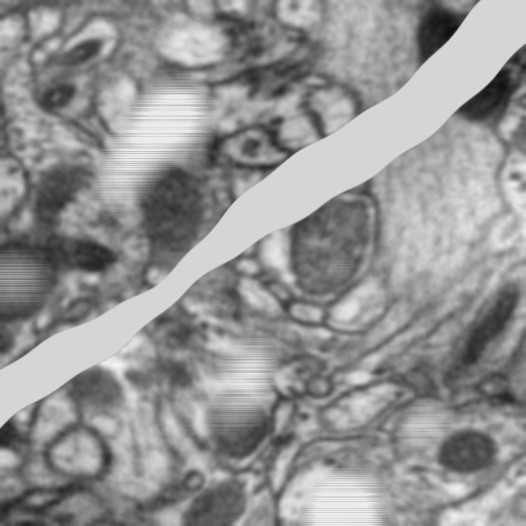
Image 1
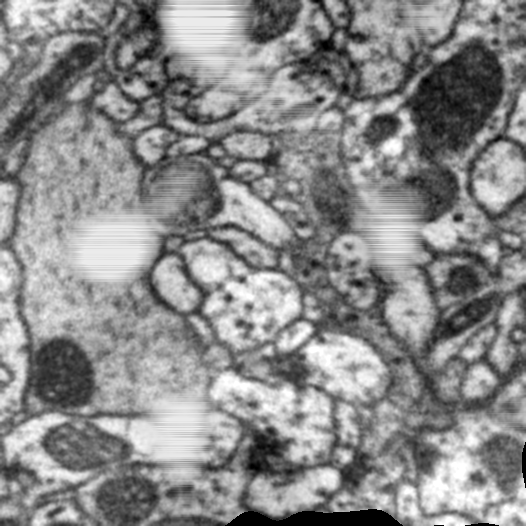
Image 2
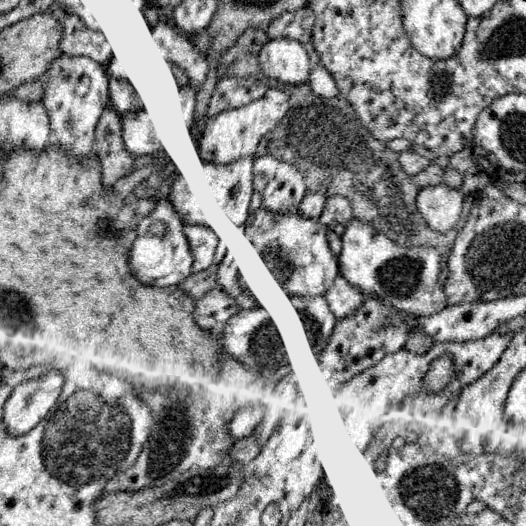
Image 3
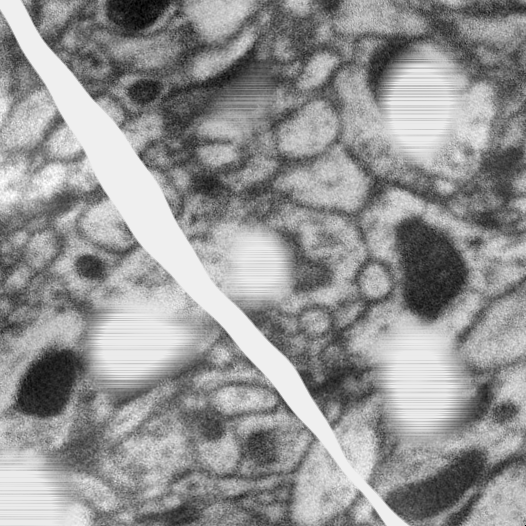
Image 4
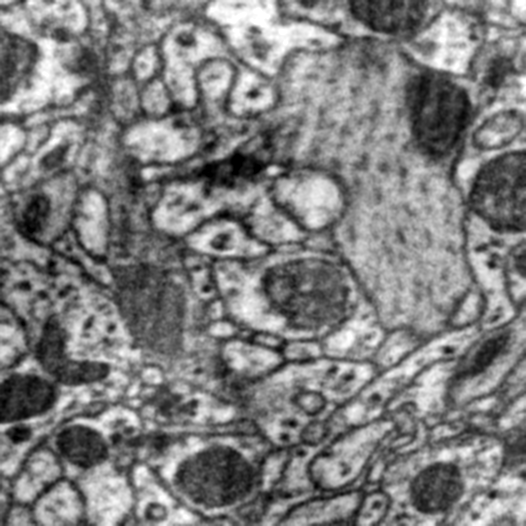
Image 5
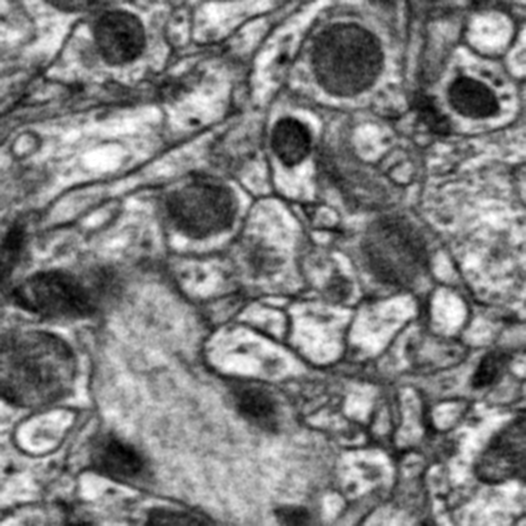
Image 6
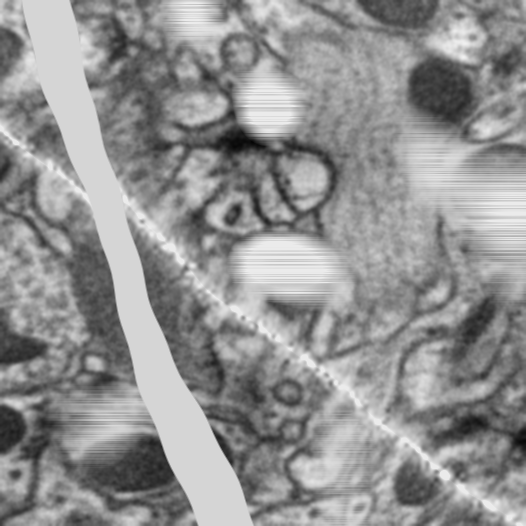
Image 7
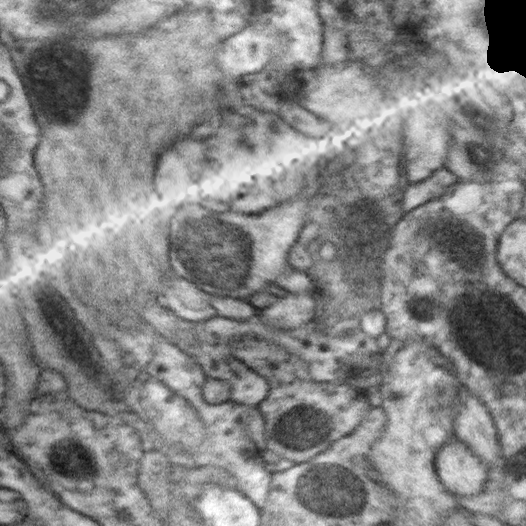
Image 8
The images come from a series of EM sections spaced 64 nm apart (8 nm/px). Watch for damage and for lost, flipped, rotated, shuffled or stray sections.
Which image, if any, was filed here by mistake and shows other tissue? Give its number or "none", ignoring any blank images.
4

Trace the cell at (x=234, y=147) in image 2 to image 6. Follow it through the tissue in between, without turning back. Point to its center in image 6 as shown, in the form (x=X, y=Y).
(x=290, y=140)

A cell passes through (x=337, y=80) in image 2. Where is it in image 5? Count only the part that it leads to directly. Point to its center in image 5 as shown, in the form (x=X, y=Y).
(x=270, y=401)

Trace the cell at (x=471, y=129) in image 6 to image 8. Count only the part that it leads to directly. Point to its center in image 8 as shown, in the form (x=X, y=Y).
(x=422, y=402)

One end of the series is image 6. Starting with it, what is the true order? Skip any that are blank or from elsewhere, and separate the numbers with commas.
6, 3, 7, 5, 1, 8, 2

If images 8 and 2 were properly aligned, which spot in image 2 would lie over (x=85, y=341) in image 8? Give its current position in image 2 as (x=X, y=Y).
(x=56, y=97)

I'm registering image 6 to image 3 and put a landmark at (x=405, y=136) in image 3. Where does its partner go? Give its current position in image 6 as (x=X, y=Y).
(x=427, y=183)

